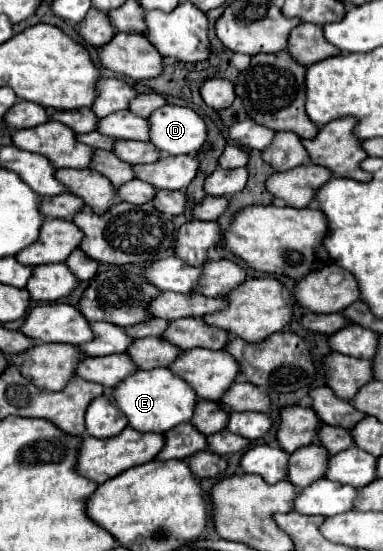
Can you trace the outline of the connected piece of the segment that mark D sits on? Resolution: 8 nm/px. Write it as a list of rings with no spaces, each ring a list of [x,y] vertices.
[[[162,106],[152,112],[150,142],[162,154],[190,154],[194,156],[206,140],[206,124],[192,110],[184,106]]]

